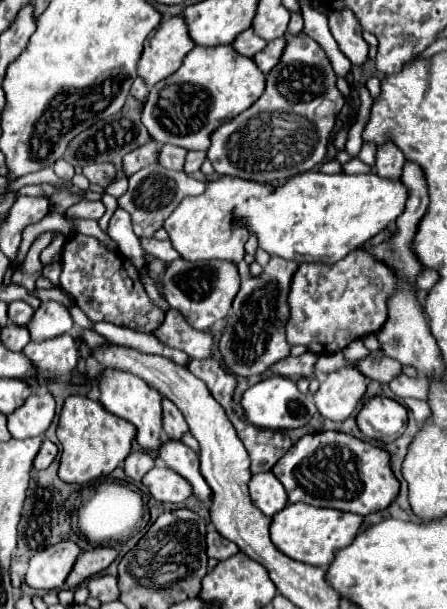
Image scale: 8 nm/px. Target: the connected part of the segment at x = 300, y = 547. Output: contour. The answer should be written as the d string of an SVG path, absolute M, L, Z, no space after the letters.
M305 502L287 504L281 512L277 512L273 516L271 540L285 556L289 556L297 562L301 560L303 564L327 568L333 562L335 552L353 542L361 522L363 522L363 516L359 516L359 514L347 514L347 512L333 510L333 508L331 510L317 508L317 506L311 506Z

